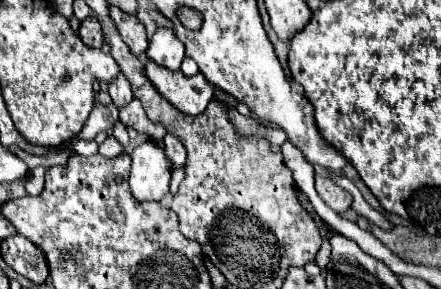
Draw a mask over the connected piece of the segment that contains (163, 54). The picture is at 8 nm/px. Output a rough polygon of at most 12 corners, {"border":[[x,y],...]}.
{"border":[[157,28],[145,56],[179,70],[185,46],[171,28]]}

